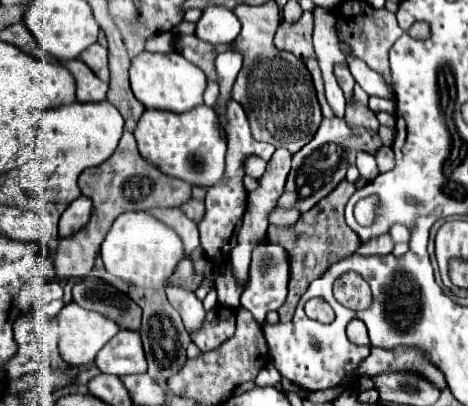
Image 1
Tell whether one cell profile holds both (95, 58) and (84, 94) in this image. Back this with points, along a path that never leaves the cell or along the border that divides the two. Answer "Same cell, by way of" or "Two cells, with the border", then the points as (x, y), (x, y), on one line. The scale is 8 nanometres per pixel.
Two cells, with the border (79, 58), (83, 63), (87, 64), (87, 67), (101, 81), (108, 84)

